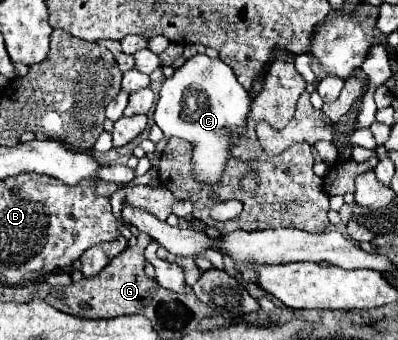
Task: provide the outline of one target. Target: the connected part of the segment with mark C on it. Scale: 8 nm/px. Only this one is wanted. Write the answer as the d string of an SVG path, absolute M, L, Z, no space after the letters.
M194 55L172 77L164 79L158 103L154 109L154 121L162 129L164 137L180 137L194 145L194 173L200 183L218 183L234 135L242 131L252 99L246 89L238 85L234 71L222 59L210 59L208 55Z

